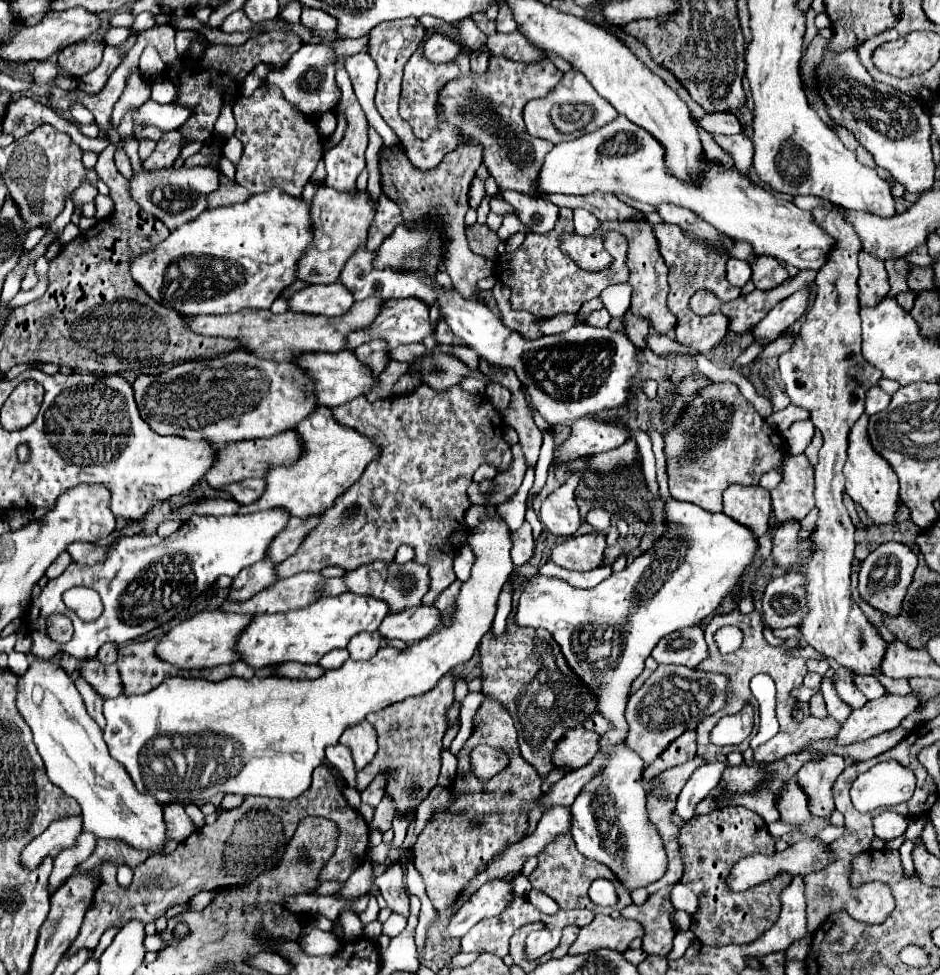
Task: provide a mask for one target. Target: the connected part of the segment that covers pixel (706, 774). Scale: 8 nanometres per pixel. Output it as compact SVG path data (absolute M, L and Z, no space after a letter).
M708 761L690 775L690 779L686 781L684 789L680 791L678 803L676 803L676 811L682 819L686 819L686 821L692 819L696 803L702 801L716 787L716 781L720 781L720 773L724 773L724 763Z

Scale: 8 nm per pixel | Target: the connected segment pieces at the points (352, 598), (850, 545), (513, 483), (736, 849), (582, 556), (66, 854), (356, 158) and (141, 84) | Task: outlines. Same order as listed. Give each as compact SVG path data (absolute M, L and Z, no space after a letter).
M346 591L336 597L320 597L304 609L286 613L258 615L238 639L236 649L254 669L278 665L284 661L318 663L328 651L346 647L348 641L362 631L378 631L380 621L388 615L388 603Z
M814 209L812 215L814 215L814 221L830 237L834 237L834 245L832 245L832 253L828 255L828 261L826 261L824 269L818 271L816 299L814 299L812 307L806 313L806 319L804 319L804 323L800 327L800 333L798 333L798 341L788 353L784 353L778 359L780 361L780 377L786 385L786 393L788 393L790 401L798 407L804 407L810 413L810 421L814 423L816 429L822 431L822 437L824 437L824 445L820 449L820 461L816 465L816 491L814 491L816 507L820 509L820 517L818 517L814 533L812 533L814 553L802 569L802 573L808 579L806 591L808 591L810 613L804 617L804 621L800 625L800 631L802 631L804 639L818 653L824 653L824 655L836 659L842 667L852 669L854 673L874 673L874 667L880 667L880 661L884 657L886 641L872 629L870 621L866 619L862 609L852 599L850 565L852 565L852 559L854 559L854 545L856 545L854 543L854 531L856 531L856 527L852 525L852 519L850 519L850 515L844 507L844 501L842 501L842 491L844 491L842 467L844 467L844 461L846 461L848 431L856 423L856 419L864 413L866 391L870 387L878 385L882 373L876 367L872 367L860 353L860 315L858 315L860 303L858 303L858 285L856 285L856 281L858 281L858 253L862 251L860 237L852 229L852 225L846 223L844 217L838 215L838 213L830 213L830 211L824 211L824 209Z
M520 443L512 445L512 455L516 457L516 459L514 459L516 463L512 463L510 471L498 473L494 477L493 481L495 485L489 494L481 494L478 489L479 484L472 482L467 489L471 505L491 504L498 506L516 493L516 489L520 487L522 477L524 477L524 473L526 473L526 469L528 469L528 467L526 467L528 463L526 463L526 457L524 457L524 453L522 453Z
M724 807L708 815L698 815L680 829L680 855L684 863L682 883L698 897L698 909L690 915L690 931L709 946L750 943L778 921L780 891L788 885L788 873L780 873L764 885L754 885L744 893L732 893L726 877L740 857L754 853L776 853L776 841L760 815L746 807Z
M600 531L586 533L578 539L568 539L552 549L552 561L558 567L572 571L590 571L602 565L606 535Z
M82 833L76 847L62 851L54 859L54 869L50 875L50 895L54 895L54 891L60 889L60 885L74 873L74 869L82 861L86 861L92 855L94 849L96 849L96 835L94 833Z
M336 59L336 83L340 87L340 101L336 105L336 113L344 113L346 115L346 121L348 121L348 127L344 131L344 137L338 145L334 145L332 149L324 151L324 161L326 161L326 185L328 187L334 187L334 189L340 189L340 191L352 191L356 189L356 177L360 175L360 171L366 167L366 147L368 147L368 119L366 119L366 113L362 111L358 99L356 99L356 93L354 93L354 87L352 87L352 81L350 81L350 75L344 67L344 61L342 59Z
M140 71L132 73L132 77L128 79L128 85L126 85L122 97L120 97L120 101L114 105L112 127L116 129L120 125L120 121L122 121L122 117L128 111L142 107L148 99L150 99L150 79L140 75Z

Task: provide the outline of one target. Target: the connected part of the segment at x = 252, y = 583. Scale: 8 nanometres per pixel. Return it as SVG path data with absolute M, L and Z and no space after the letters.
M264 557L256 565L250 565L242 573L238 573L238 577L234 577L228 599L246 601L252 595L256 595L258 591L262 591L264 587L270 587L274 581L276 581L276 563Z

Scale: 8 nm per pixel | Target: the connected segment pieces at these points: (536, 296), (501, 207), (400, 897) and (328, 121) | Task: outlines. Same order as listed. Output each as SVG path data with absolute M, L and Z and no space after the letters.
M568 209L568 213L560 213L552 233L526 235L522 247L518 247L514 253L506 253L498 259L496 275L502 283L510 285L510 289L512 289L512 297L510 297L512 309L530 311L536 317L554 317L558 313L576 313L584 301L598 297L608 285L628 283L628 269L626 269L624 261L612 261L612 265L602 271L580 269L558 245L566 231L574 231L572 209Z
M492 198L489 202L489 206L490 211L499 215L504 215L506 213L515 213L515 215L517 215L516 210L505 200Z
M400 863L388 865L386 871L380 877L376 877L374 883L380 887L382 897L386 899L386 905L394 913L400 913L404 917L410 915L410 899L408 899L408 893L404 891L404 869Z
M332 111L320 115L317 119L317 126L324 137L331 135L337 127L337 119Z

